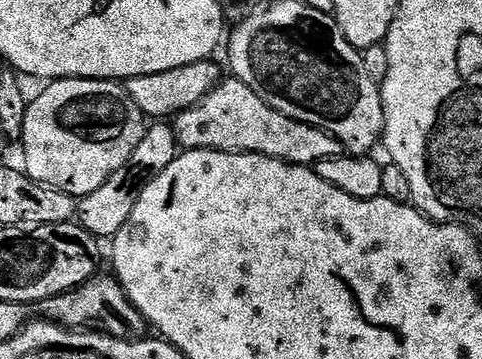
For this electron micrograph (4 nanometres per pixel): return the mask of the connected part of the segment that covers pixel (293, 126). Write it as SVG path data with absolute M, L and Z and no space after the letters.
M224 79L198 104L174 117L173 129L180 149L204 148L218 152L252 152L283 160L287 164L314 166L325 158L344 155L345 149L337 138L317 126L297 122L269 106L245 82Z

